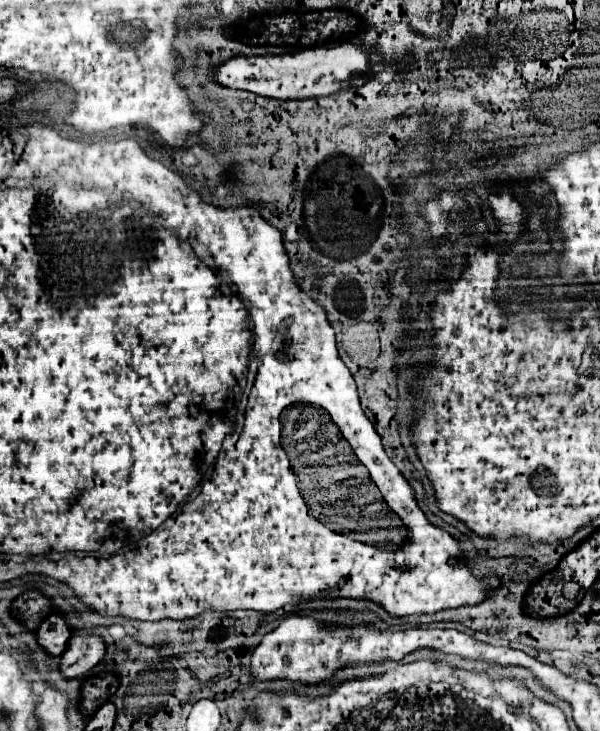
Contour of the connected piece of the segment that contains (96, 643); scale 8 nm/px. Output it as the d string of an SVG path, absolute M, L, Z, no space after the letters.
M74 632L68 648L60 656L60 672L66 680L84 678L104 656L104 642L98 636L86 636L84 632Z

